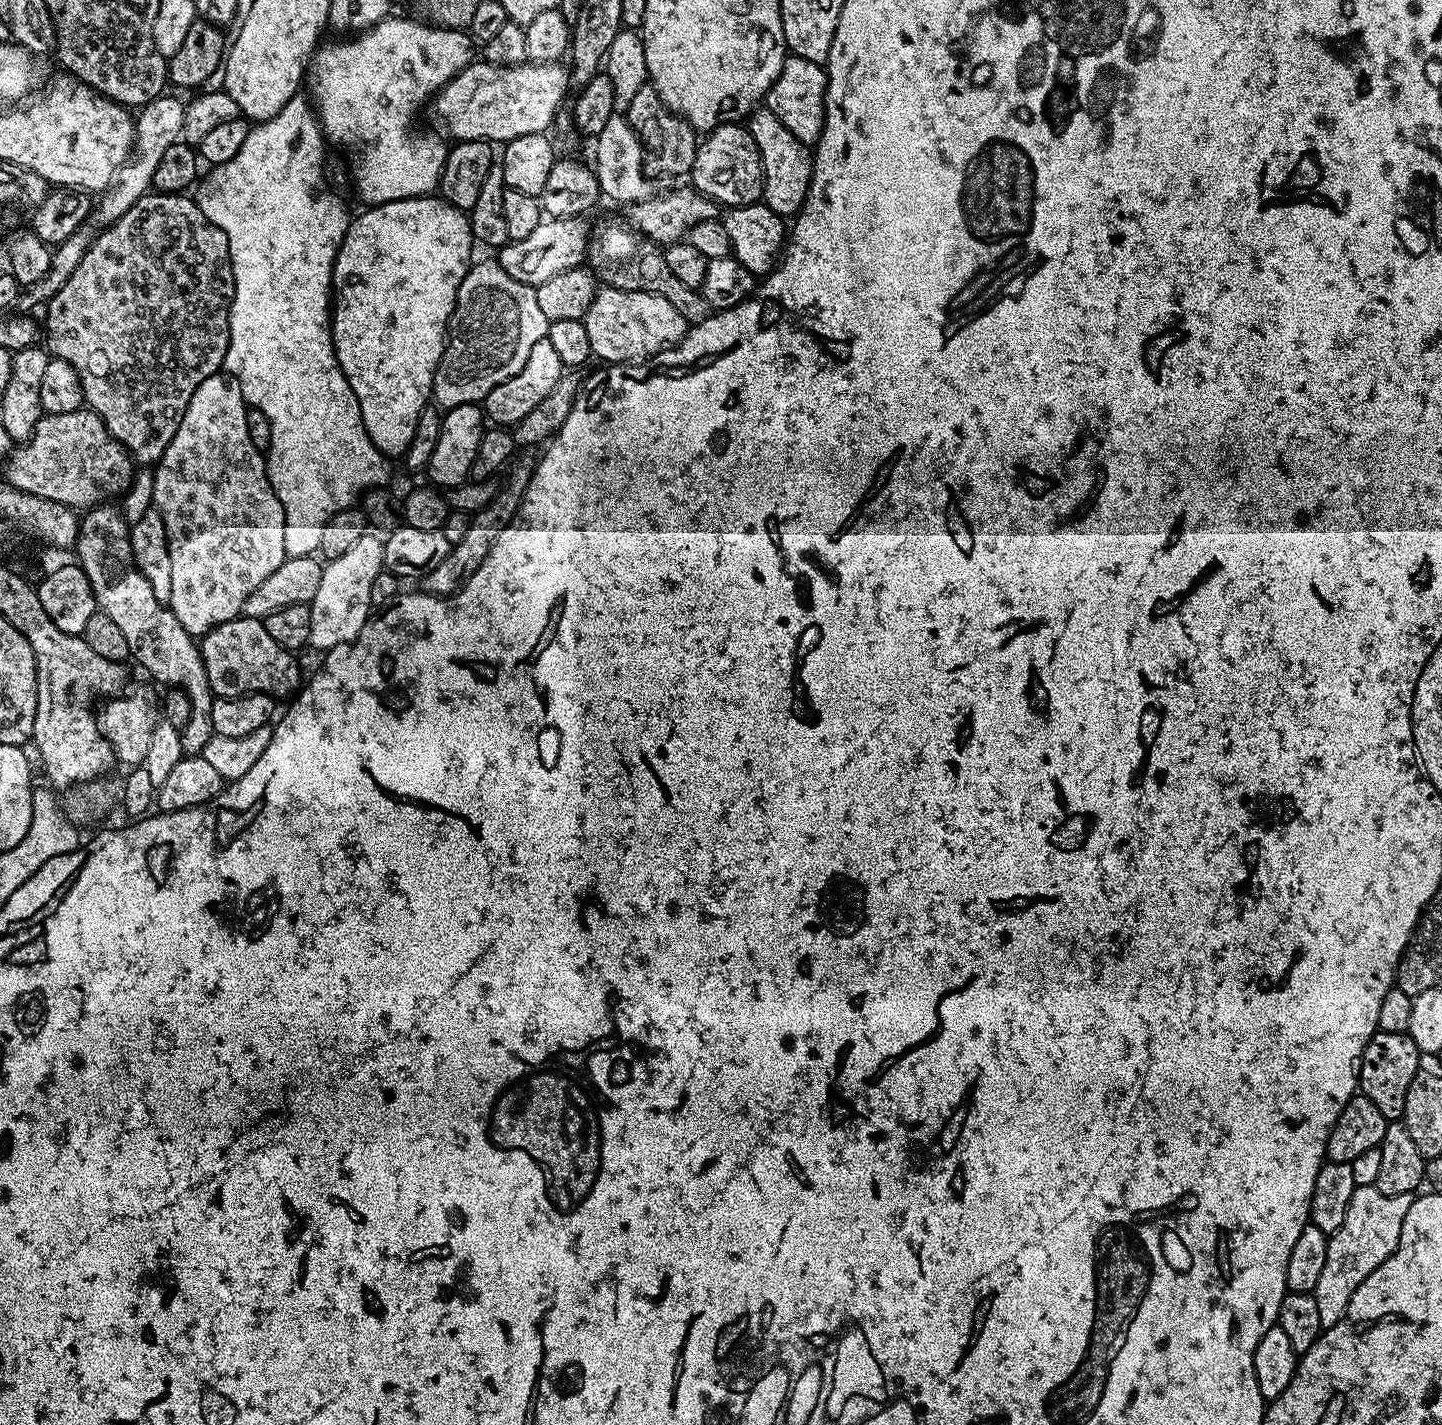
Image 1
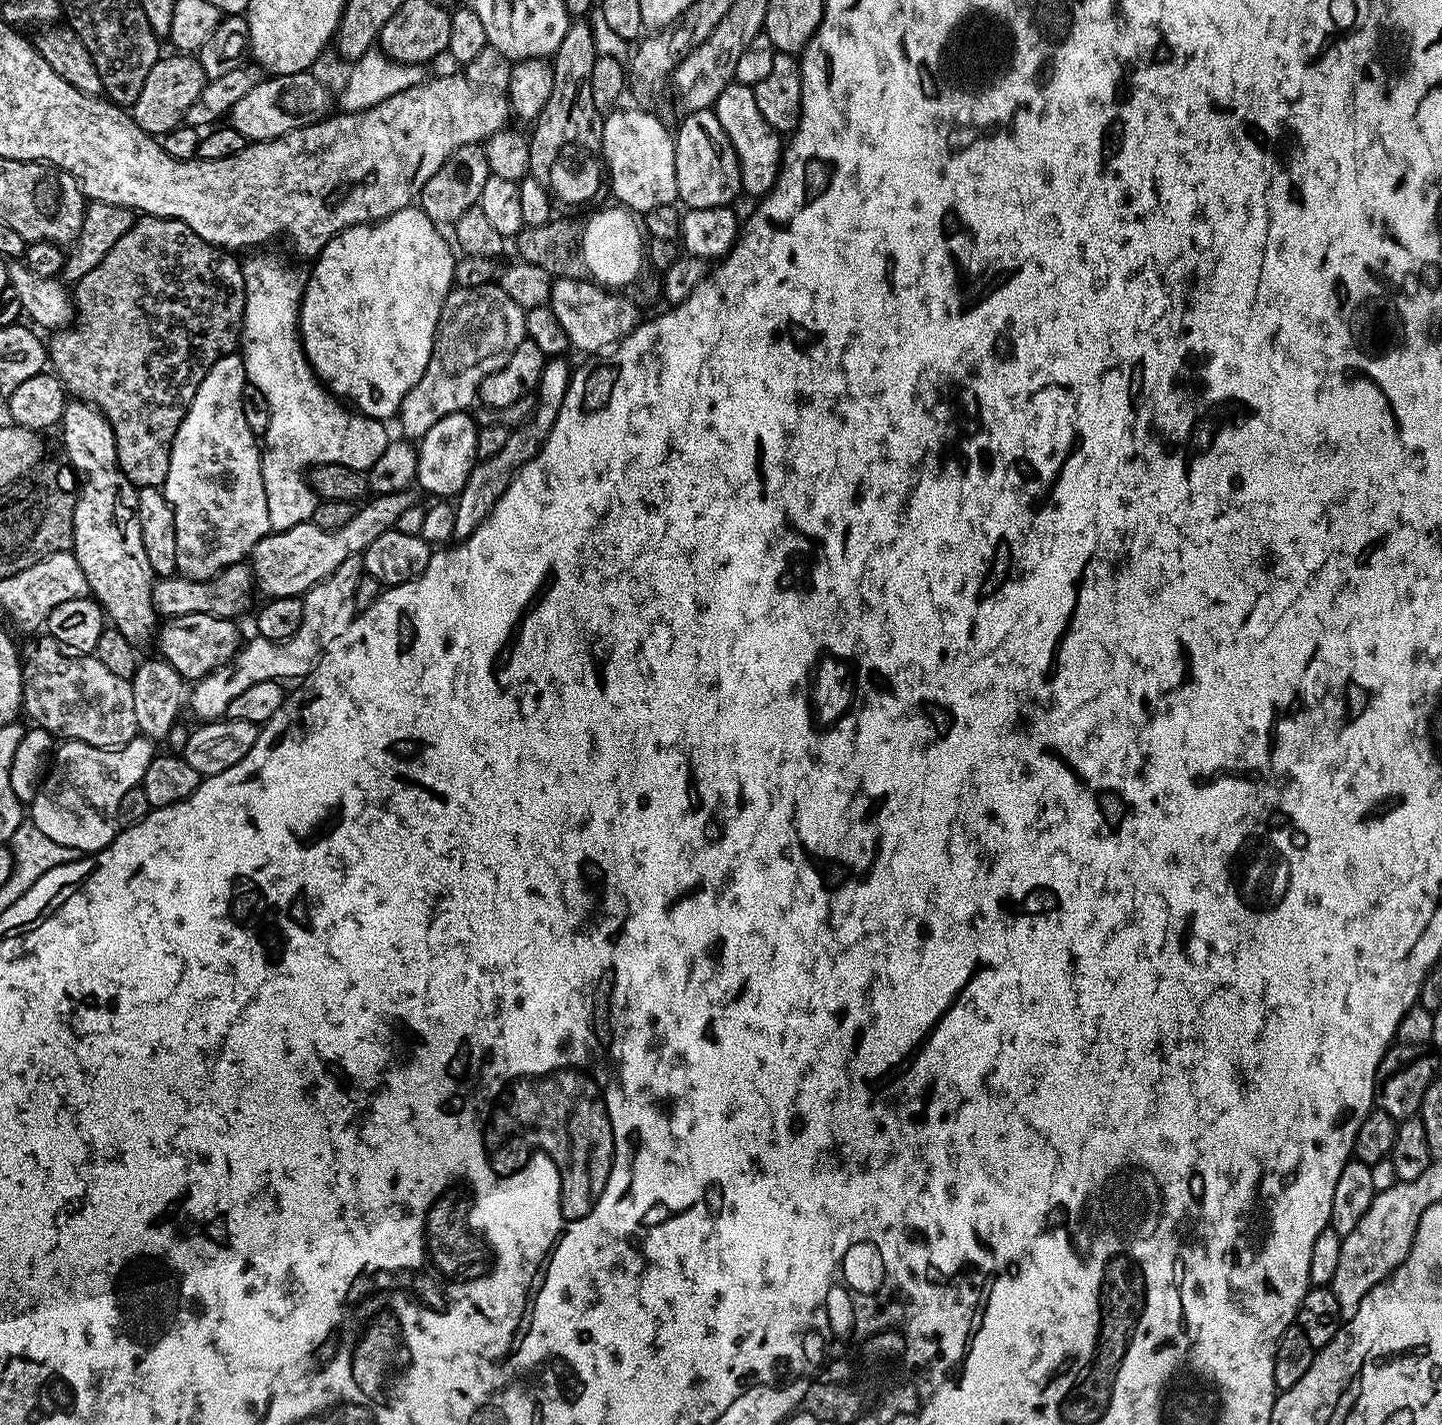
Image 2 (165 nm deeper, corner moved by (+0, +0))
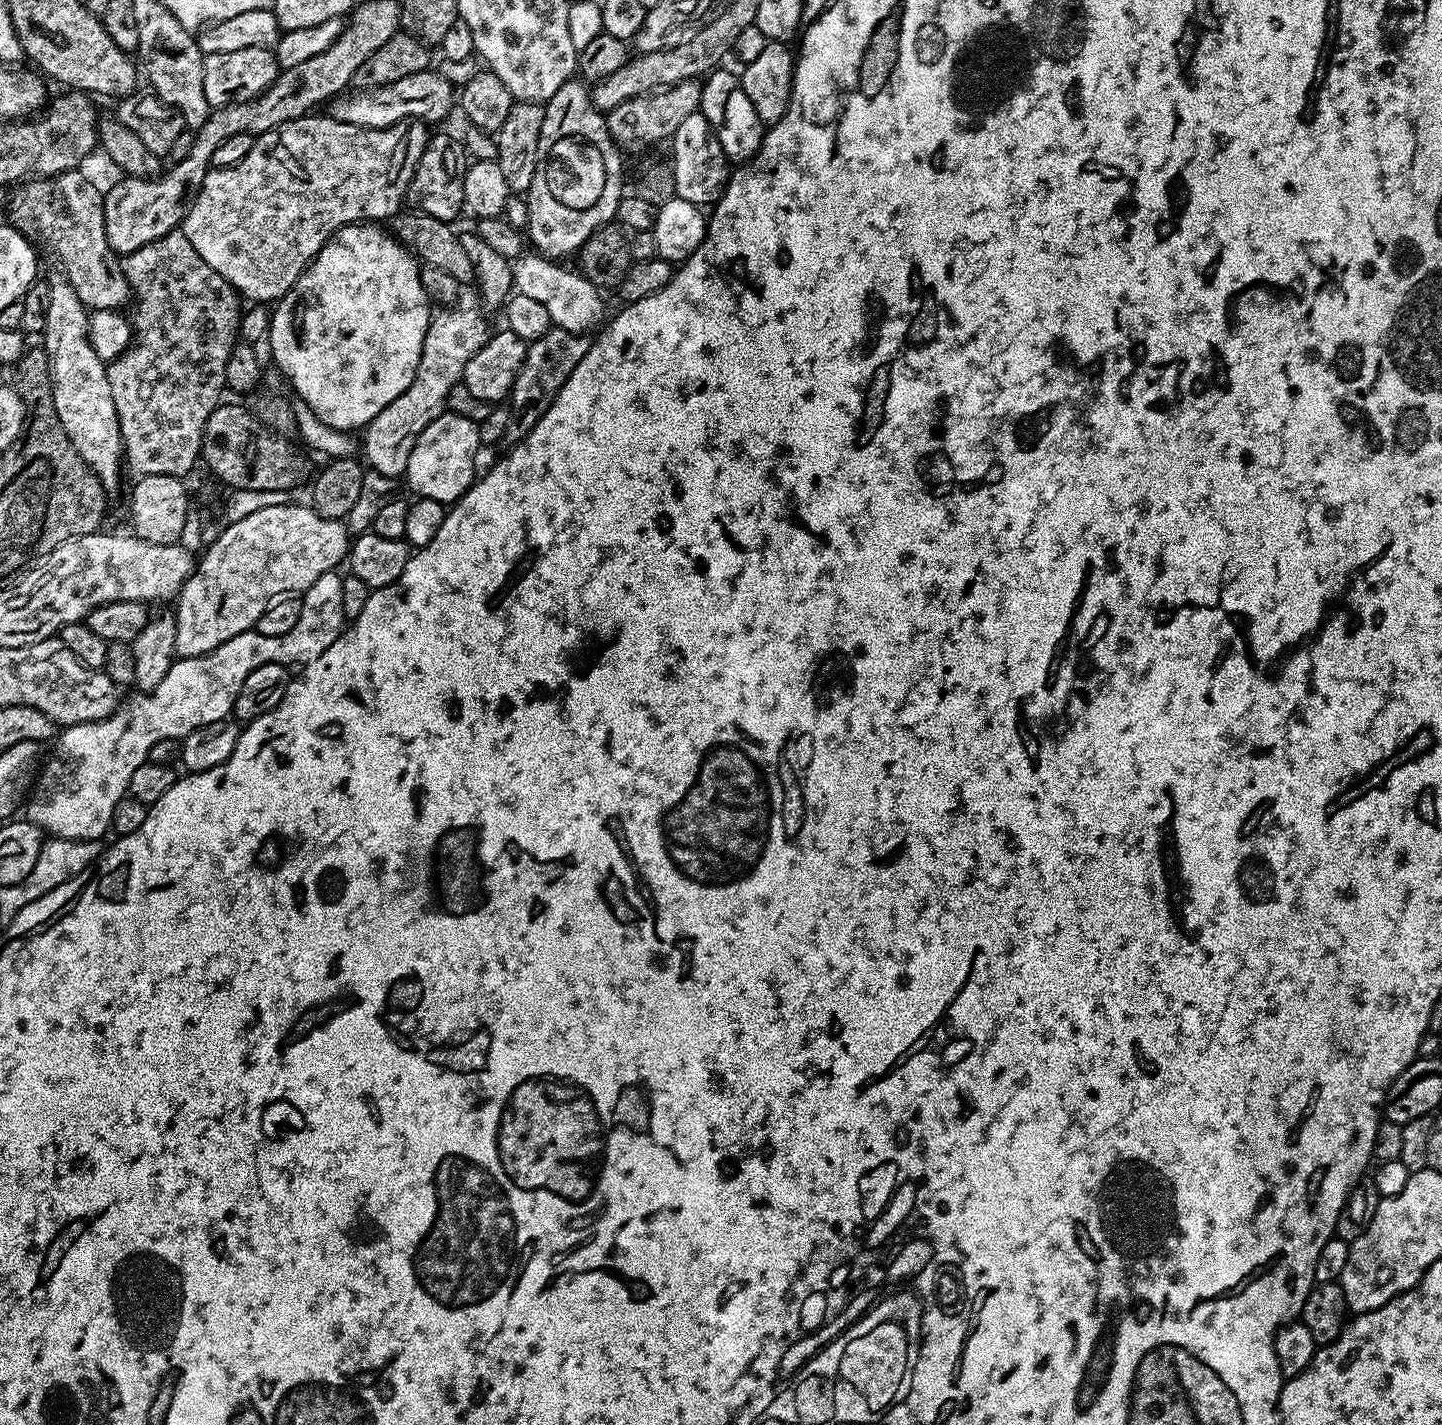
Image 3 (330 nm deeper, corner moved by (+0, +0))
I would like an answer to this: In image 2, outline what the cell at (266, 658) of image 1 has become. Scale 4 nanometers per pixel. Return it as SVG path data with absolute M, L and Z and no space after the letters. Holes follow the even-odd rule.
M182 614L181 616L169 616L159 625L154 636L154 644L160 647L159 655L185 681L195 682L206 675L227 664L242 647L240 632L236 629L237 621L222 616L210 614Z

